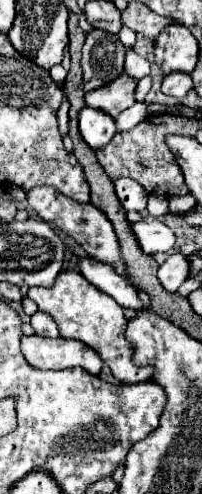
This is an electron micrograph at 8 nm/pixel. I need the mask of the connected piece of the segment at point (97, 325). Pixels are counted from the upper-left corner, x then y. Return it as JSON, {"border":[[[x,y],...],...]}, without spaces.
{"border":[[[66,269],[58,273],[58,279],[52,287],[30,287],[28,299],[32,299],[38,305],[38,311],[50,313],[60,329],[60,337],[66,339],[78,339],[92,347],[100,359],[110,367],[112,375],[122,383],[140,383],[148,381],[152,377],[152,367],[136,367],[131,358],[134,352],[131,343],[124,337],[118,337],[118,331],[126,329],[126,317],[122,307],[110,295],[98,291],[94,285],[88,283],[86,277],[82,277],[74,269]]]}

